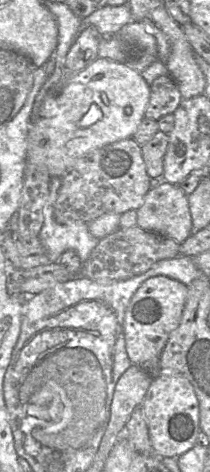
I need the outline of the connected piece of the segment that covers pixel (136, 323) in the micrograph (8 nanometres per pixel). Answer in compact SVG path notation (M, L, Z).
M154 276L145 280L132 296L125 312L125 349L132 364L156 366L170 334L178 327L188 287L167 276Z

